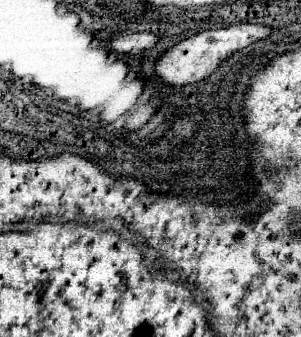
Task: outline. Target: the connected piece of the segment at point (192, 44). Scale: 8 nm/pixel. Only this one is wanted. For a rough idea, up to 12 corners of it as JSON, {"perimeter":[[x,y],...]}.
{"perimeter":[[236,24],[194,34],[156,58],[168,86],[210,76],[226,56],[270,36]]}

